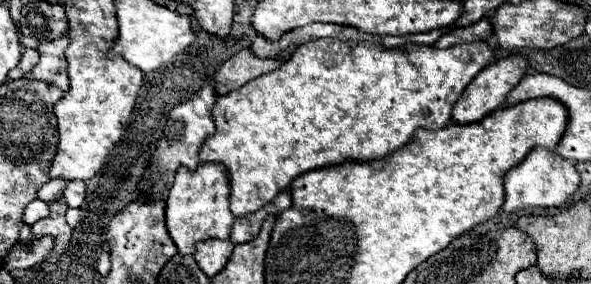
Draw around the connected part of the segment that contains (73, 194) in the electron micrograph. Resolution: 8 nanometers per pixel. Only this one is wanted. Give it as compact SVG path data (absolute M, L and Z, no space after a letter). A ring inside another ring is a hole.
M69 180L63 194L65 194L67 204L71 208L79 208L85 200L85 182L83 180Z

